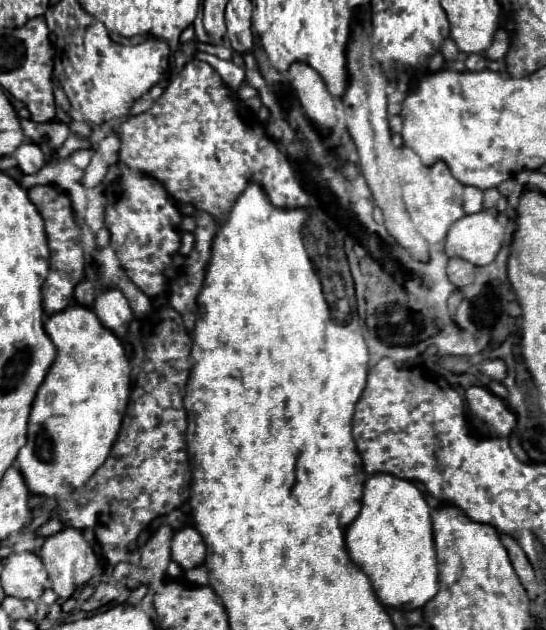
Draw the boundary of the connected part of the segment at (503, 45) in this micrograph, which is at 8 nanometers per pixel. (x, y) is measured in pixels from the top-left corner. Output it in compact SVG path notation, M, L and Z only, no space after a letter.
M500 27L498 29L498 33L496 33L496 37L494 37L494 43L492 43L492 47L486 51L486 57L492 61L492 59L506 59L506 55L508 55L508 49L510 49L510 33L504 29L504 27Z

